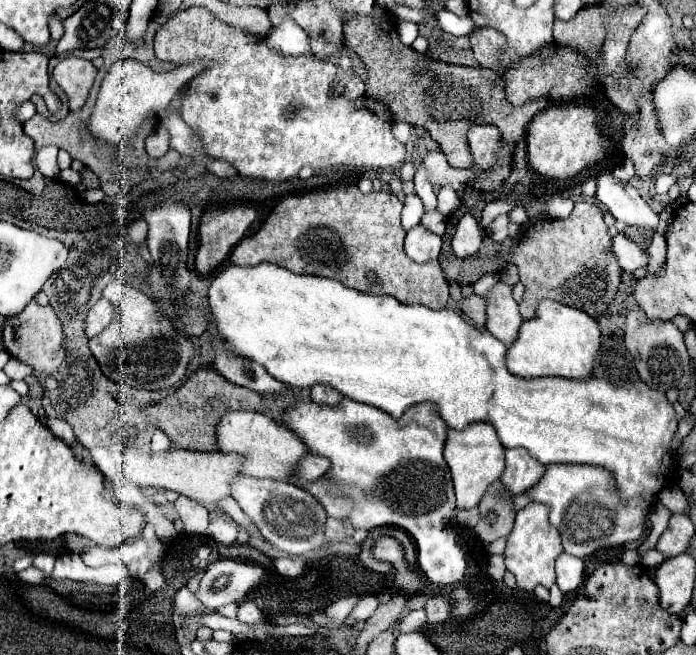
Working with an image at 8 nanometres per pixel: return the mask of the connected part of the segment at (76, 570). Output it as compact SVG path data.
M65 554L61 558L57 558L55 568L51 572L53 580L89 580L89 582L99 582L99 584L109 584L113 582L107 574L111 572L111 568L87 568L81 560L79 554Z

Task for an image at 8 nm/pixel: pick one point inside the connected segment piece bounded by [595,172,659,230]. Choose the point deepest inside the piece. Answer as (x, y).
(623, 201)

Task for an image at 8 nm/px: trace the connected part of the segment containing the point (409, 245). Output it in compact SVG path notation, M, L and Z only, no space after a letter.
M415 226L413 230L407 232L405 238L405 252L413 262L431 262L439 258L439 250L441 250L441 238L431 234L427 228L423 226Z

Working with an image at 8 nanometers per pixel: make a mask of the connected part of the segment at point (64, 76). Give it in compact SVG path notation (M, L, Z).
M75 56L59 60L53 71L54 80L69 96L71 110L79 110L87 102L95 76L97 68L89 60Z

